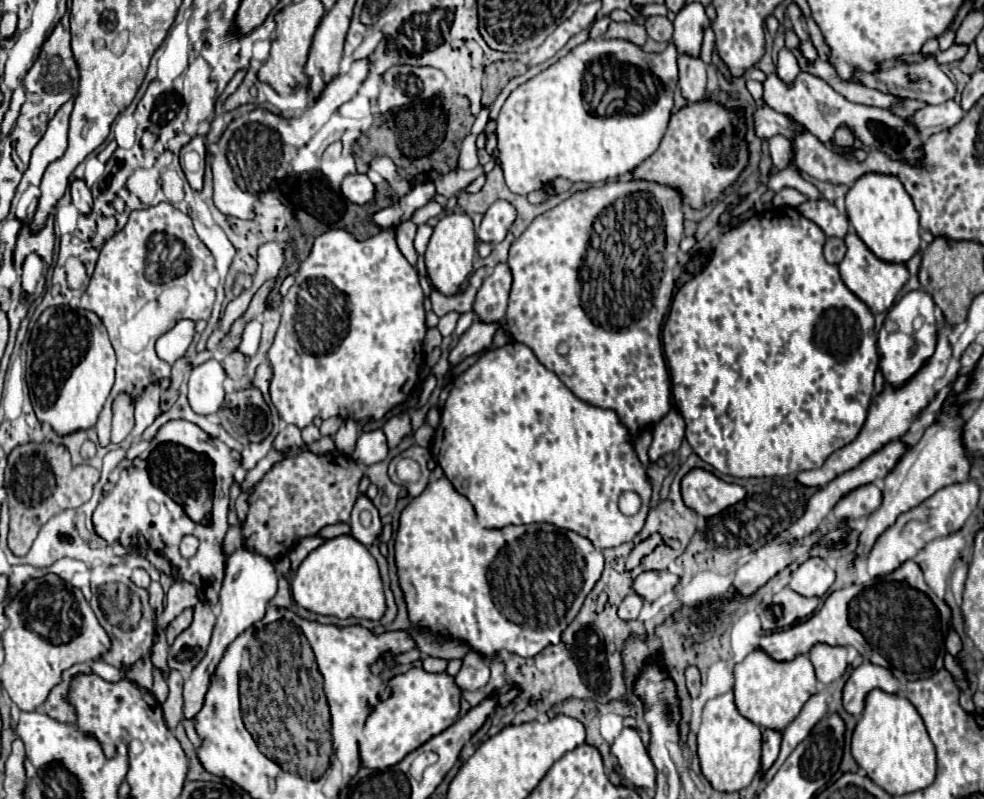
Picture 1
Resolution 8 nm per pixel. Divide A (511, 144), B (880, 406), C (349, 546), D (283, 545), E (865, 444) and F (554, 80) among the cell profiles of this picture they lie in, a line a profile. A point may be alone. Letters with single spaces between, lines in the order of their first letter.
A F
B E
C
D

